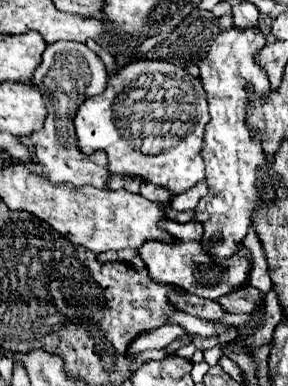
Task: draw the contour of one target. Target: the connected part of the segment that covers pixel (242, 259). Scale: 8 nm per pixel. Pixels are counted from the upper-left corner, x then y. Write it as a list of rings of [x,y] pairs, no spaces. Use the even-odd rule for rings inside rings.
[[[168,220],[168,222],[164,222],[164,230],[168,230],[168,234],[176,234],[176,238],[180,238],[180,246],[168,246],[162,242],[146,242],[138,250],[148,272],[152,274],[152,280],[178,286],[188,294],[196,294],[196,296],[210,298],[210,300],[218,300],[220,296],[236,292],[248,282],[252,260],[250,260],[250,250],[246,246],[240,246],[240,250],[236,254],[232,254],[230,258],[216,258],[216,256],[206,254],[200,244],[200,240],[202,240],[200,222],[192,220],[188,224],[180,224],[180,222]],[[180,230],[194,230],[194,232],[188,234],[190,238],[186,238],[186,236],[180,236]]]

